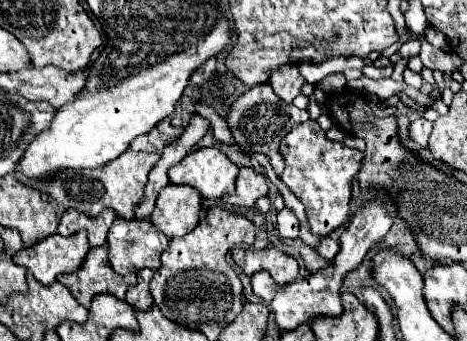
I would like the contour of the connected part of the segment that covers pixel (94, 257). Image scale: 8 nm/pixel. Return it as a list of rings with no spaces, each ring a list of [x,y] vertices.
[[[99,247],[99,249],[91,249],[79,273],[59,275],[57,280],[73,293],[73,297],[83,307],[89,309],[93,297],[99,293],[109,293],[115,295],[117,299],[125,299],[125,291],[127,287],[137,283],[137,275],[119,277],[107,265],[107,247]]]

